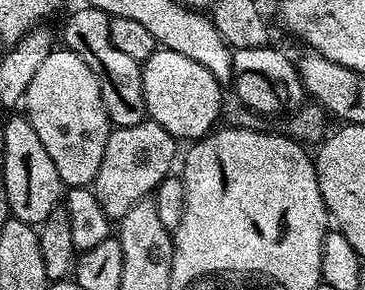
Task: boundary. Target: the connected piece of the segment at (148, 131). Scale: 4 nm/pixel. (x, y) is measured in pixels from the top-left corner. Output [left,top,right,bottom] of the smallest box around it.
[90,119,177,219]

